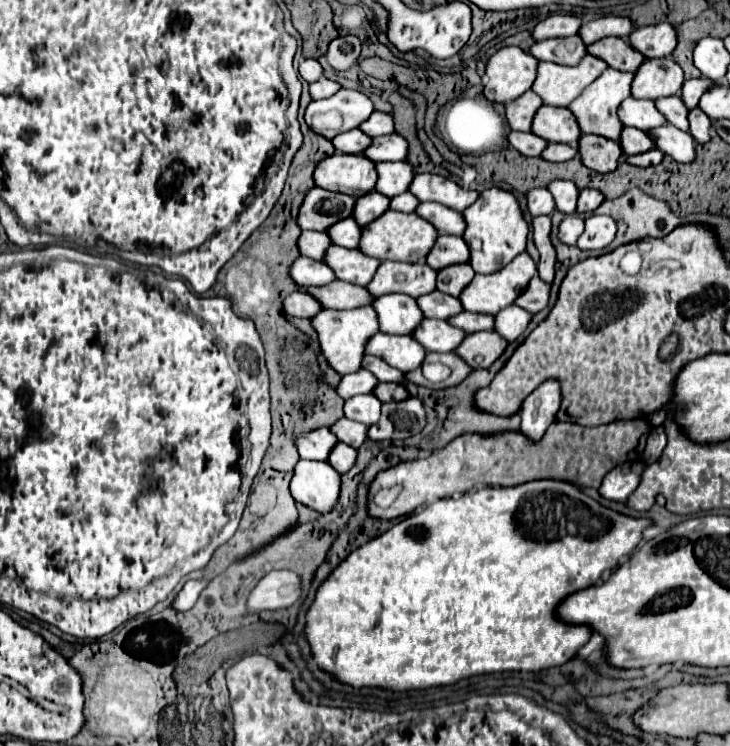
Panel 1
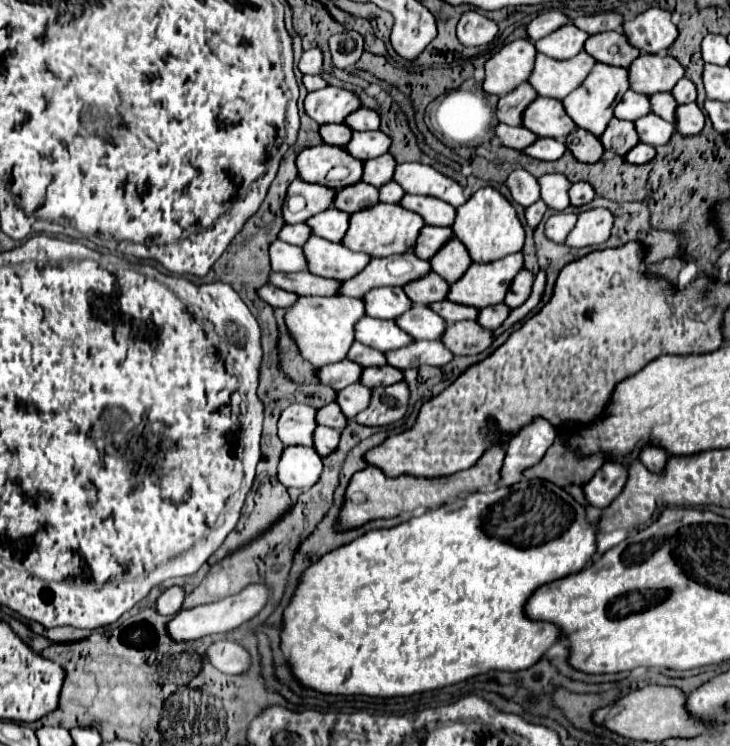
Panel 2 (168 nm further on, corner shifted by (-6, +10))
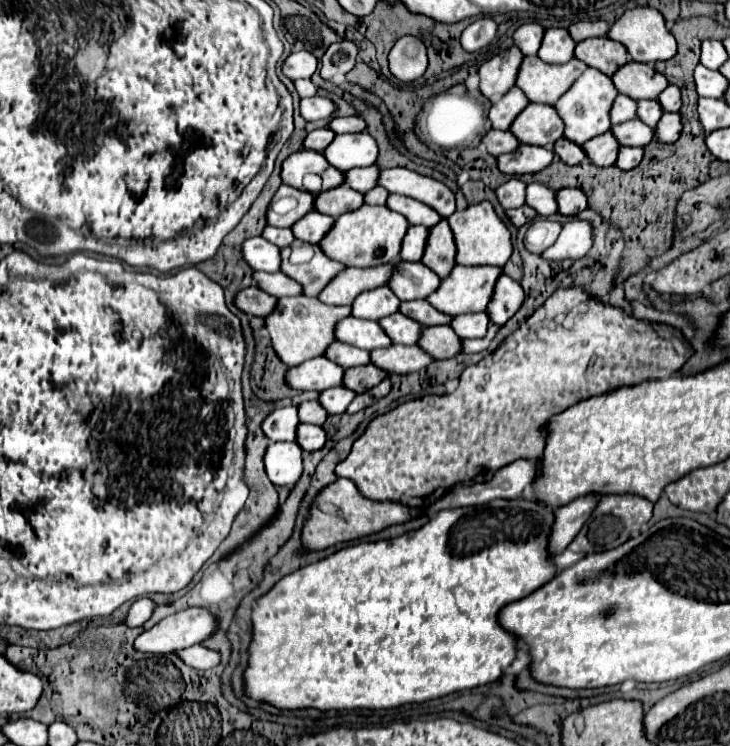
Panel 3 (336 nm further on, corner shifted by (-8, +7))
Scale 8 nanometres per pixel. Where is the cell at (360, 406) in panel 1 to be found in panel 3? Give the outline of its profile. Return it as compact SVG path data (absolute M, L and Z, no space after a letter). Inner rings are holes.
M337 387L337 389L327 389L321 393L319 403L331 413L331 415L341 415L347 411L349 403L355 399L355 391L347 387Z

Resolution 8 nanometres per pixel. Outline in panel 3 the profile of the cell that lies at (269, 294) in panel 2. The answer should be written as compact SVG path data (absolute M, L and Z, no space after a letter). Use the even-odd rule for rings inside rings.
M247 287L247 291L241 291L237 297L235 297L235 305L249 313L249 315L257 315L257 317L265 317L271 313L271 307L275 307L277 303L277 297L273 295L267 295L263 289L259 287Z

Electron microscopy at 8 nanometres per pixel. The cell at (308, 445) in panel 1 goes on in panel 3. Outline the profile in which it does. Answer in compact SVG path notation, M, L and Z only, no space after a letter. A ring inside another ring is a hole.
M281 407L275 409L265 421L263 421L263 433L275 443L275 441L295 441L295 429L299 425L297 407Z

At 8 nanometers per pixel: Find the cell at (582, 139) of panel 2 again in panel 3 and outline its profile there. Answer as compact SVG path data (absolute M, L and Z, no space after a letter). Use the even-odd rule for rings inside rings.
M565 137L555 143L553 151L555 151L555 155L559 155L567 165L579 165L579 163L587 157L587 153L583 151L583 147L579 147L577 143L571 143L571 141L565 139Z

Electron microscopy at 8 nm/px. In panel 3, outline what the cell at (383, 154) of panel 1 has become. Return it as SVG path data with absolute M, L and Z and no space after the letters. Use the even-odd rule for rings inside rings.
M363 131L353 135L337 135L333 143L323 151L323 155L333 167L349 171L353 167L375 165L379 147L377 141L367 131Z

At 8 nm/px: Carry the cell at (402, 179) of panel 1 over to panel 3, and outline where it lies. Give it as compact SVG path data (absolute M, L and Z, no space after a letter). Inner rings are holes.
M371 165L371 167L357 167L357 169L351 169L345 173L345 183L359 191L359 193L367 193L371 191L373 187L377 187L377 181L379 181L379 171L381 167L379 165Z

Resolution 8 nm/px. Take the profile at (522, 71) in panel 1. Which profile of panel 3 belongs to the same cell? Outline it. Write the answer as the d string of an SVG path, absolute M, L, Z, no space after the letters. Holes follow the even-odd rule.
M511 47L507 53L495 55L493 59L485 61L479 69L481 93L485 97L505 95L515 85L521 63L523 63L523 55L517 47Z

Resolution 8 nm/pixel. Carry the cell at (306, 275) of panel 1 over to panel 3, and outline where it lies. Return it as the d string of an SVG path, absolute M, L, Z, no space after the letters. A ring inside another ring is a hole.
M253 237L243 243L243 259L255 267L255 271L279 271L279 247L263 237Z

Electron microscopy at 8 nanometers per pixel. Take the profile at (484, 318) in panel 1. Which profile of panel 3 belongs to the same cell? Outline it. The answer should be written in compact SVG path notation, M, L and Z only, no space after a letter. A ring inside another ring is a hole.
M407 301L407 303L401 303L401 313L409 315L411 319L419 321L425 327L449 325L451 319L453 319L453 317L447 317L445 313L437 311L435 307L431 307L427 301Z

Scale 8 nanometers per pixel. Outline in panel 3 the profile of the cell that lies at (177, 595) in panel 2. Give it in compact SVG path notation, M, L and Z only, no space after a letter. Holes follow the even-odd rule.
M147 597L135 601L135 603L131 605L131 609L129 609L127 625L129 625L129 627L139 627L139 625L143 625L145 621L151 619L151 615L153 615L155 609L157 609L157 603L151 601L151 599L147 599Z

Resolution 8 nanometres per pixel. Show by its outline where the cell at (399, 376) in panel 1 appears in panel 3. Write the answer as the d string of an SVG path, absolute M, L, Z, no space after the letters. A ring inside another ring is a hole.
M333 343L325 357L329 357L331 361L335 361L337 365L341 365L343 369L351 369L351 367L359 367L359 365L369 365L371 363L371 357L369 357L369 351L363 351L359 347L353 347L353 345L347 345L347 343Z

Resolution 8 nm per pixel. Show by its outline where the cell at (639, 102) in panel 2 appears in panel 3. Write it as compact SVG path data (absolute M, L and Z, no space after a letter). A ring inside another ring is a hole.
M619 95L613 103L613 109L611 109L611 123L613 125L619 125L619 123L625 123L627 119L635 119L635 109L637 109L637 101L627 97L627 95ZM621 117L627 117L621 121Z

